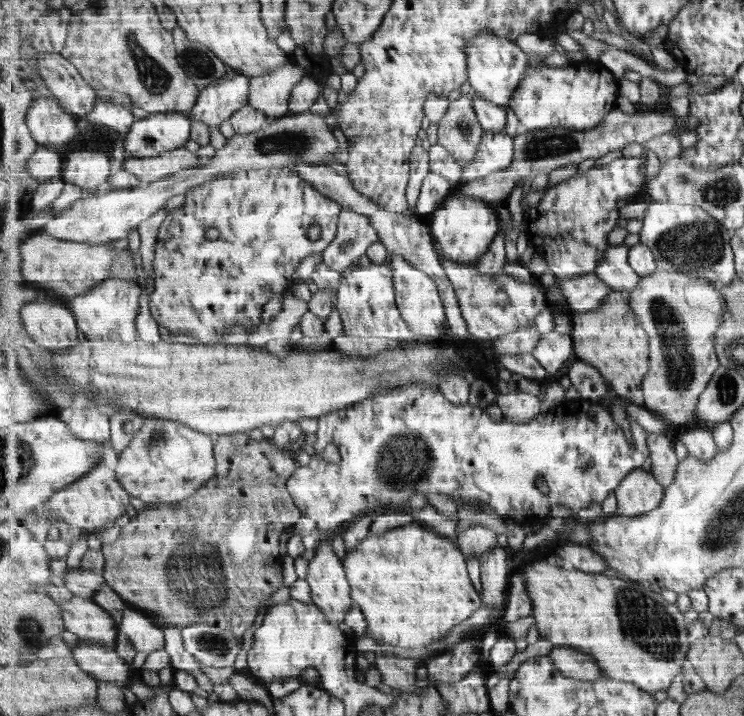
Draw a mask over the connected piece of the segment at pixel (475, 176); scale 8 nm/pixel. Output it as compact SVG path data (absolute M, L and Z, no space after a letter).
M486 131L483 136L483 144L479 144L479 150L477 150L477 158L475 158L474 164L471 164L468 168L463 169L463 181L473 182L480 179L485 179L490 175L503 173L507 171L511 164L514 164L515 158L515 145L514 137L502 132L495 133L494 131Z

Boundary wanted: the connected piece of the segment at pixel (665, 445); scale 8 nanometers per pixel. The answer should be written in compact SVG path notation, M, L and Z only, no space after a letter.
M673 437L669 442L665 442L665 439L659 440L659 442L651 442L651 471L665 488L673 484L680 462L673 445Z

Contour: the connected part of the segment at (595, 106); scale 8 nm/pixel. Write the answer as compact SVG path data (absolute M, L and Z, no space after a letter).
M531 57L527 77L515 92L509 108L518 118L518 124L523 131L548 129L551 127L573 130L575 132L590 131L602 124L607 114L617 107L619 98L619 83L613 72L605 68L599 61L585 61L570 64L564 68L541 68L539 61L543 57Z

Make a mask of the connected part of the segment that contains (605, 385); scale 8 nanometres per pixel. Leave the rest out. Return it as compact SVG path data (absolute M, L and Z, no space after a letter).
M577 360L567 370L571 384L583 399L600 400L601 396L613 394L608 380L603 377L597 367L581 360Z

